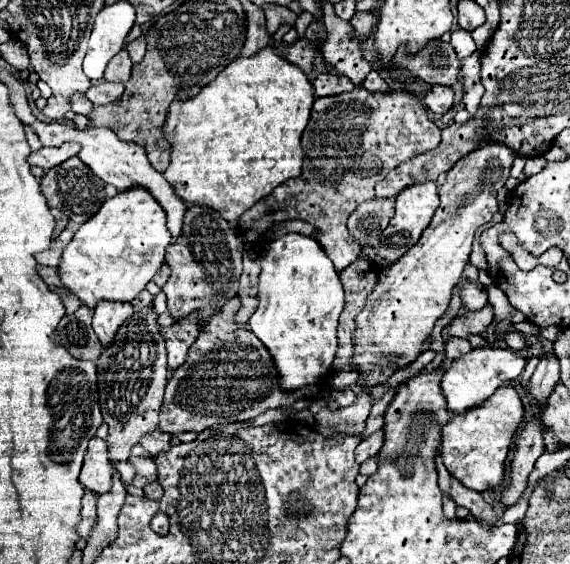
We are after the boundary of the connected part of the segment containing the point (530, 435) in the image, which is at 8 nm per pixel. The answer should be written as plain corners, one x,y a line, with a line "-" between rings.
530,419
518,435
514,457
510,463
510,479
502,493
502,503
512,507
524,495
528,485
528,475
534,469
536,459
544,453
544,435
540,419

